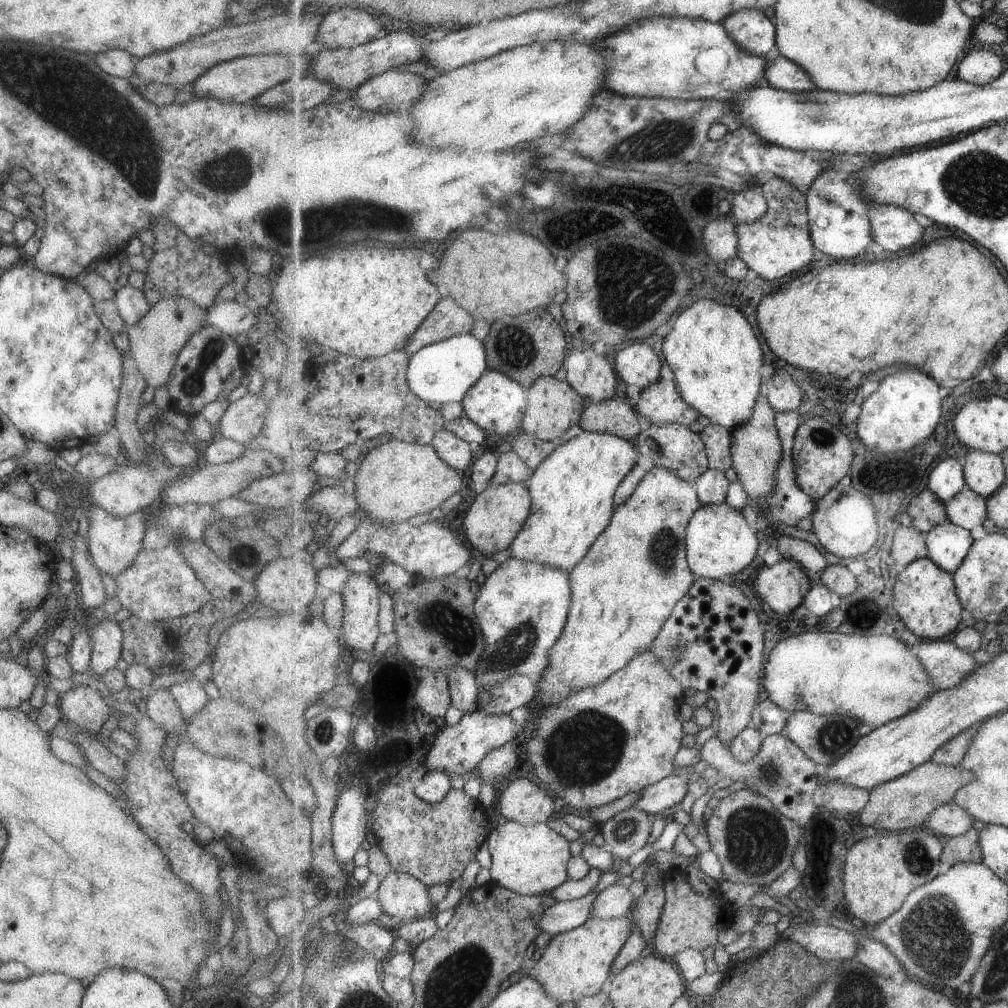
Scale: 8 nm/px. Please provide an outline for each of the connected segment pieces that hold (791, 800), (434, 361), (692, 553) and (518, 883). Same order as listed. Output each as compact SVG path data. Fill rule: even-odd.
M785 733L769 735L763 741L761 750L747 762L738 761L731 750L715 734L701 746L702 758L719 772L719 777L729 777L731 780L745 781L756 793L763 793L775 806L797 824L807 826L807 822L817 816L820 808L813 802L813 794L820 785L817 776L817 763L803 752L803 749L791 740Z
M471 332L427 345L415 353L409 363L408 383L411 390L424 401L441 405L462 402L487 369L486 346Z
M729 503L703 505L686 530L688 563L697 577L729 580L747 568L759 550L759 538L749 528L745 516Z
M508 820L493 828L486 841L492 859L489 870L491 880L498 885L522 895L540 895L556 889L568 879L571 842L549 828L548 823L530 827Z

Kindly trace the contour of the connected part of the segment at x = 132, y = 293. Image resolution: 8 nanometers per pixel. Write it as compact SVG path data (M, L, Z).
M128 282L114 292L113 301L119 316L127 326L135 324L140 318L143 318L150 307L143 291L131 286Z

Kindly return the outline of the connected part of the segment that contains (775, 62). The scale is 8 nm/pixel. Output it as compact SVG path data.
M773 50L768 57L764 74L767 85L791 92L809 92L819 89L807 69L785 58L779 51Z

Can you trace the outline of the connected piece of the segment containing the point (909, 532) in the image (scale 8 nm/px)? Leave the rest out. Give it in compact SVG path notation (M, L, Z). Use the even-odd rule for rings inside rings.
M900 526L893 535L890 554L896 563L909 566L913 561L929 557L930 548L926 541L927 534L914 526Z

